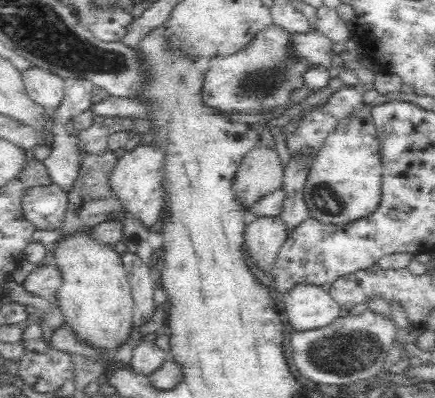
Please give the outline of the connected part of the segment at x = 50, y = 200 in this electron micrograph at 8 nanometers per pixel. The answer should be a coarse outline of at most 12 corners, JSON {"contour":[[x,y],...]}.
{"contour":[[57,184],[27,187],[25,217],[36,229],[58,230],[68,197]]}

